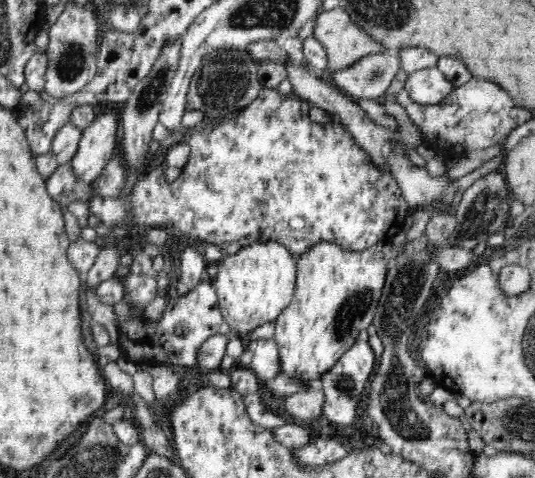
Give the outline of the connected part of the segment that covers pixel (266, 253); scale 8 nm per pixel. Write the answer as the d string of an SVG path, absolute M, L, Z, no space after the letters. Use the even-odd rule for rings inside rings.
M259 241L242 246L234 255L217 262L219 271L212 281L219 299L225 329L237 332L244 350L251 342L247 334L259 325L276 322L277 317L291 304L296 289L296 260L284 245L274 241Z

